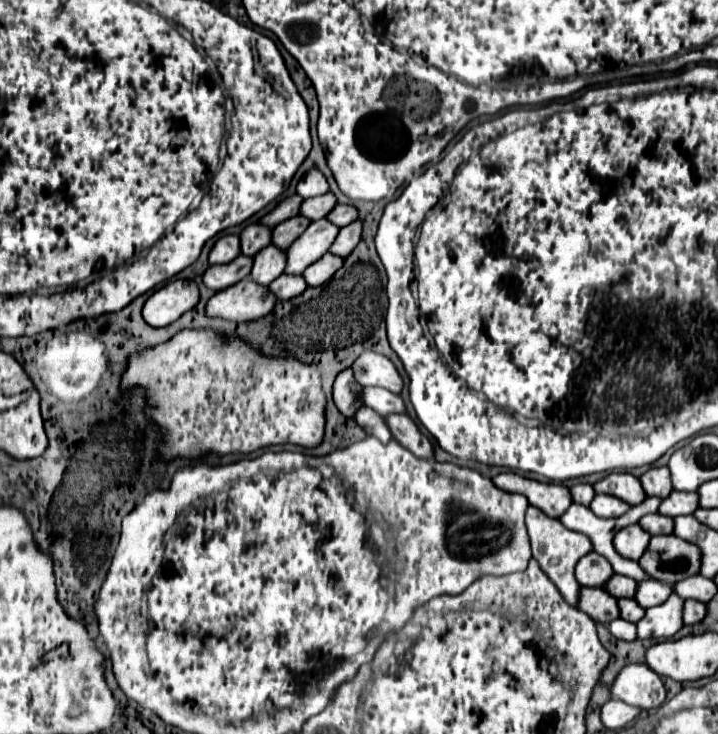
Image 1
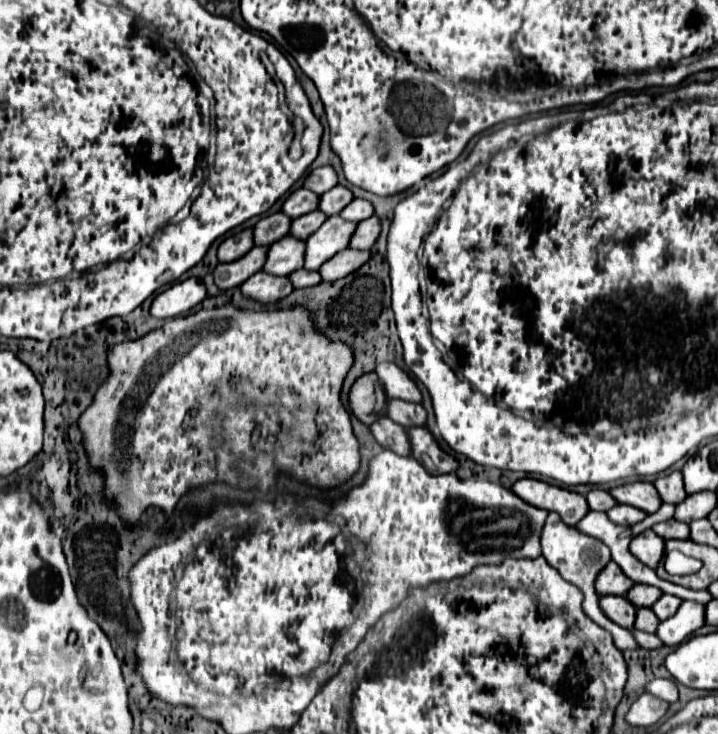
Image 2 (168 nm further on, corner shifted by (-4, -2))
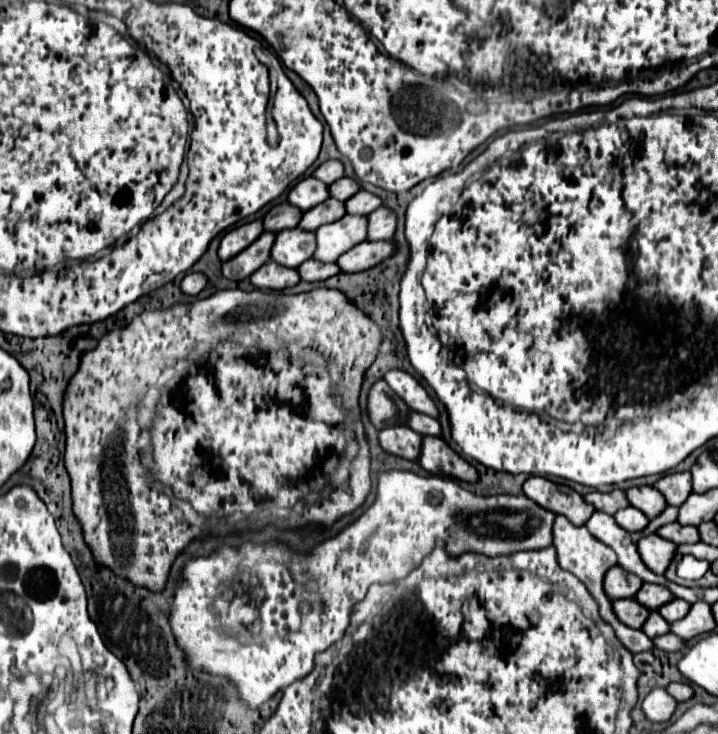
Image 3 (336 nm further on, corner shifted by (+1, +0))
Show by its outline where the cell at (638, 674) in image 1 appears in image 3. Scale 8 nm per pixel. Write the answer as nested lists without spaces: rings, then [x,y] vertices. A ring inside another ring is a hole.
[[[670,683],[666,685],[666,691],[676,699],[676,701],[686,701],[692,697],[692,687],[688,683]]]

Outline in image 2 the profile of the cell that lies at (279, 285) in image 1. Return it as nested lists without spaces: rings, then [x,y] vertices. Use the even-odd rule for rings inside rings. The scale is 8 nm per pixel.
[[[299,269],[299,271],[291,273],[289,279],[293,281],[295,289],[299,289],[299,287],[313,287],[313,285],[321,283],[319,271],[307,271],[307,269]]]

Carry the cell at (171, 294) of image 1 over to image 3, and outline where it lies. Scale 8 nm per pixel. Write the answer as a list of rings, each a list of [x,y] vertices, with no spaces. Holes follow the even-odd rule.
[[[190,273],[190,275],[186,275],[186,277],[182,279],[182,283],[180,283],[182,293],[186,293],[186,295],[190,295],[190,297],[196,297],[204,287],[206,287],[206,277],[204,277],[202,273]]]

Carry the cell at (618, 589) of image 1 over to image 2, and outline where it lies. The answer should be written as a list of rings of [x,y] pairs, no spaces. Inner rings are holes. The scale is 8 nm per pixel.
[[[633,585],[633,589],[627,593],[627,599],[635,607],[651,607],[661,595],[663,595],[663,591],[659,591],[657,587],[651,587],[651,585]]]

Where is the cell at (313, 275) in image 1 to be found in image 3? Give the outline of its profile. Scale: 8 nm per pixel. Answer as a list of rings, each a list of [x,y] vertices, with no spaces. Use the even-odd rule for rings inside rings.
[[[362,241],[354,249],[346,251],[342,257],[338,257],[336,265],[342,273],[354,273],[374,267],[378,261],[384,261],[394,251],[394,245],[390,241]]]

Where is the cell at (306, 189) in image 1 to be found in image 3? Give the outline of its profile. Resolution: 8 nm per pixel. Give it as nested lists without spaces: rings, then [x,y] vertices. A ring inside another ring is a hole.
[[[324,161],[314,173],[314,179],[318,179],[318,181],[322,181],[322,183],[326,183],[326,185],[332,185],[334,181],[338,181],[340,177],[344,177],[344,167],[342,167],[342,163],[340,161]]]

